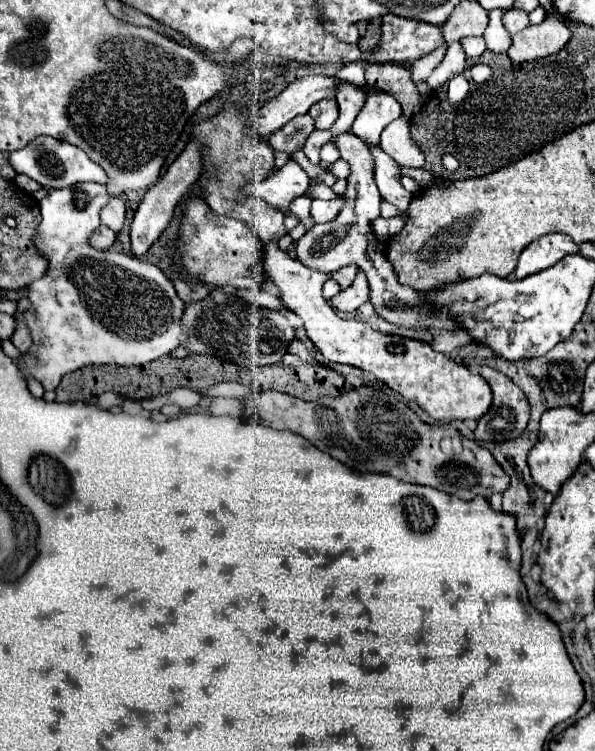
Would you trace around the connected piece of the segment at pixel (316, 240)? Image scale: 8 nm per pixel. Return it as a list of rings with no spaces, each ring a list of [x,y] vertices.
[[[344,133],[334,139],[340,157],[346,159],[352,167],[352,173],[348,177],[348,189],[346,189],[346,207],[340,211],[340,215],[324,225],[314,225],[310,231],[306,231],[304,237],[296,241],[296,259],[306,265],[308,269],[316,269],[320,273],[332,275],[336,269],[346,267],[348,263],[358,265],[364,269],[368,285],[370,285],[370,303],[374,305],[376,313],[386,319],[388,323],[414,329],[414,327],[424,327],[424,329],[446,329],[446,331],[460,331],[460,321],[454,317],[448,317],[444,309],[434,309],[434,305],[428,305],[424,295],[404,287],[398,283],[396,273],[392,271],[392,265],[388,263],[384,253],[374,251],[376,237],[372,235],[370,221],[380,215],[380,193],[374,183],[374,161],[364,145],[364,141],[352,133]]]

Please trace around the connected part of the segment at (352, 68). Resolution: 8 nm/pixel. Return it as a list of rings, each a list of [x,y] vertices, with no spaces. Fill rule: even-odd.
[[[354,61],[354,63],[342,65],[340,71],[336,73],[336,77],[346,81],[346,83],[352,83],[356,87],[364,87],[366,85],[366,81],[364,81],[364,61]]]

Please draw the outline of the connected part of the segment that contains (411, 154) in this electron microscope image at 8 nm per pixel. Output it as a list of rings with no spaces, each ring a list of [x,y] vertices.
[[[398,117],[390,125],[386,125],[386,129],[380,135],[380,147],[398,165],[404,165],[404,167],[422,167],[424,165],[424,155],[410,139],[406,117]]]

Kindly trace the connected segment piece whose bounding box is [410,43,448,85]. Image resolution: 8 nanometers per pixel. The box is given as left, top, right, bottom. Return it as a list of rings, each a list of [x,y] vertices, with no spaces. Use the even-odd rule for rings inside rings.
[[[444,43],[440,49],[436,49],[432,55],[426,55],[426,57],[422,57],[420,61],[416,61],[412,67],[410,67],[410,73],[412,73],[412,81],[414,81],[414,85],[418,85],[418,83],[422,83],[422,81],[426,81],[428,79],[428,75],[436,69],[436,65],[442,61],[442,57],[444,57],[444,53],[446,53],[448,45]]]

